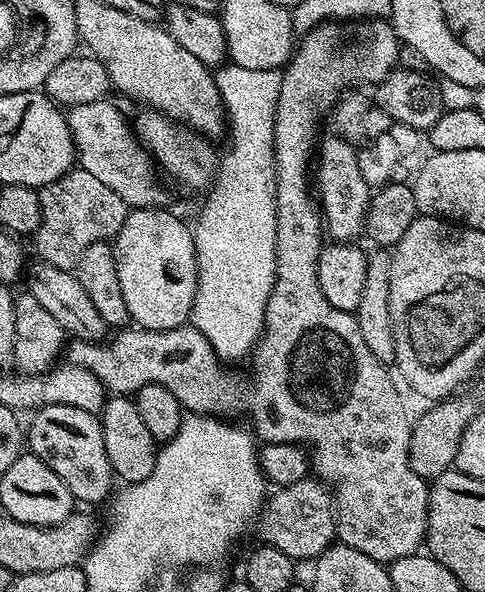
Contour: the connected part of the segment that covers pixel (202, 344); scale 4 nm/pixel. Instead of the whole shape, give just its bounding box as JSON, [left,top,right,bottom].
[67,20,430,564]

